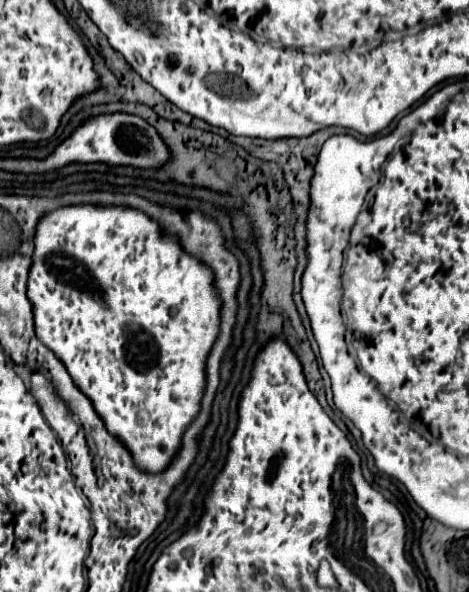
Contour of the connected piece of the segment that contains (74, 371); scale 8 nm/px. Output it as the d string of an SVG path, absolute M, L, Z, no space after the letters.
M74 205L46 213L36 227L36 249L34 249L34 265L30 269L28 279L28 297L34 305L34 323L38 339L50 347L66 365L68 373L74 377L76 385L92 399L98 415L104 419L108 431L118 437L134 455L136 465L146 473L158 473L166 469L176 451L180 449L182 433L190 425L190 421L200 411L200 399L206 387L206 357L218 337L220 323L220 297L214 287L212 271L204 263L192 259L174 237L166 237L160 233L158 223L154 223L142 211L130 207L100 207L100 205Z

